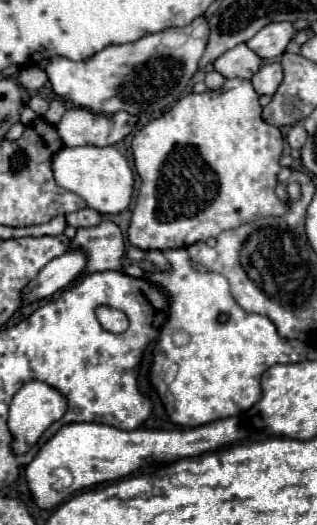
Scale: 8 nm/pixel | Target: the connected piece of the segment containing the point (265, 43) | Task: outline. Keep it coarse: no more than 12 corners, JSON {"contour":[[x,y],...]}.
{"contour":[[288,22],[264,26],[246,42],[260,58],[284,54],[296,34]]}

